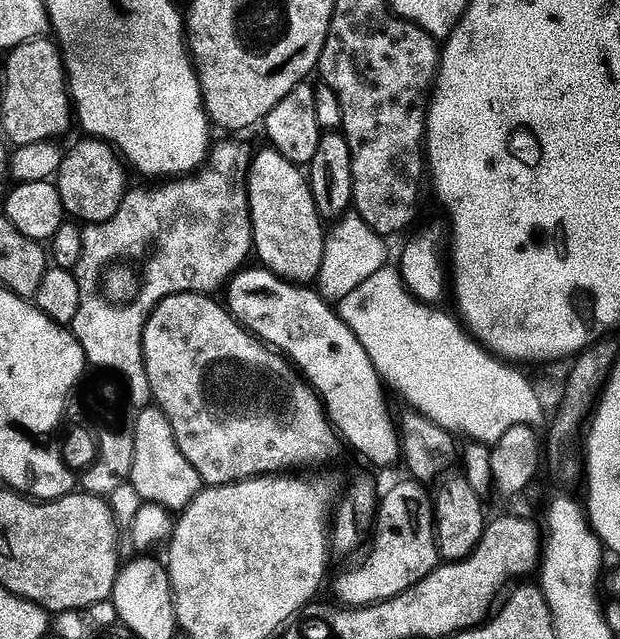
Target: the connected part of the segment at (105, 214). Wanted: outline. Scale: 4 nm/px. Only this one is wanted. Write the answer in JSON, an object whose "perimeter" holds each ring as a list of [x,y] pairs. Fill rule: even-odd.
{"perimeter":[[[82,137],[71,151],[67,150],[63,154],[62,164],[56,176],[60,201],[67,216],[86,225],[103,223],[116,217],[128,190],[126,171],[128,172],[127,164],[109,143],[103,143],[100,139]]]}

